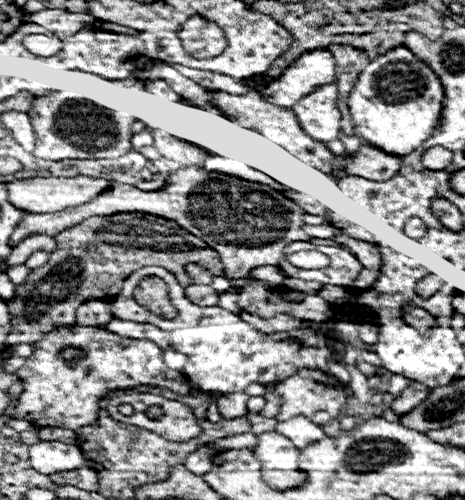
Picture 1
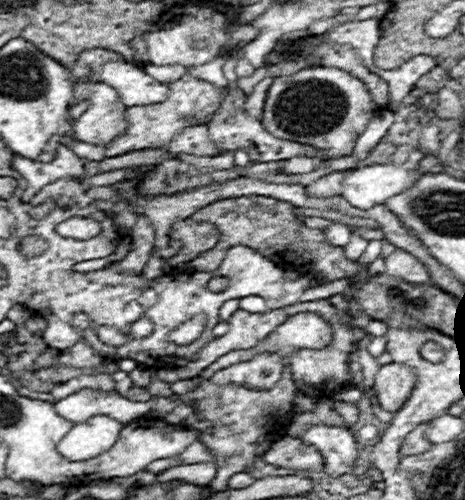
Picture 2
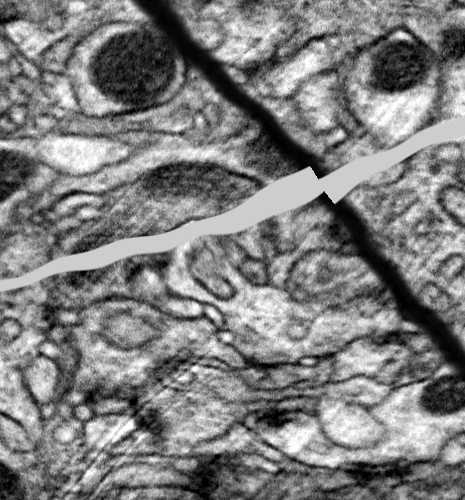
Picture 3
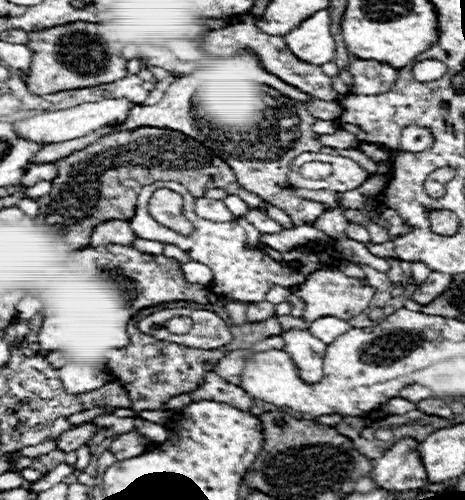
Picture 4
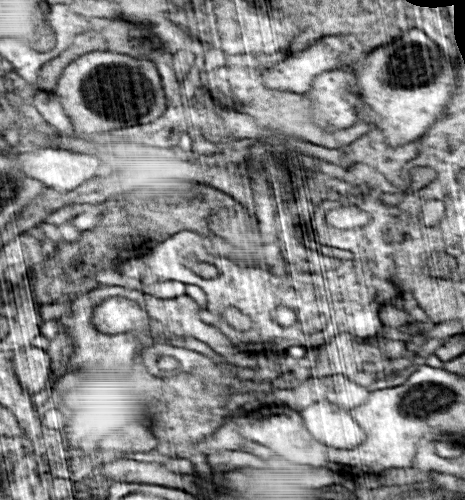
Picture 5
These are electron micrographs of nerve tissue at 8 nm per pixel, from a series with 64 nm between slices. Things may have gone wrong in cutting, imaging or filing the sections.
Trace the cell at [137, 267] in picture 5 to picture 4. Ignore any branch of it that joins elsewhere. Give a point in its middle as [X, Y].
[118, 233]

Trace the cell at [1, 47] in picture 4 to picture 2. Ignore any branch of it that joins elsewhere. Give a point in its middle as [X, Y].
[367, 141]

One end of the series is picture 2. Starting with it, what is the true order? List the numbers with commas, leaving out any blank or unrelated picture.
2, 5, 3, 1, 4

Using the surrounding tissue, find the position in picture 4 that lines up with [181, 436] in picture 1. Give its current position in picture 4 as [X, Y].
[209, 343]

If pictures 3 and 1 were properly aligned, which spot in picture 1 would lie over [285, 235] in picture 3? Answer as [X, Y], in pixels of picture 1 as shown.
[229, 266]

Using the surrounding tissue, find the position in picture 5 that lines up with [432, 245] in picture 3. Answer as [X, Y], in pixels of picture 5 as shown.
[450, 221]

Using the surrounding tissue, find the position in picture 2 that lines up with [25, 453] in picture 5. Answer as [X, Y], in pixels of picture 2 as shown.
[397, 470]

